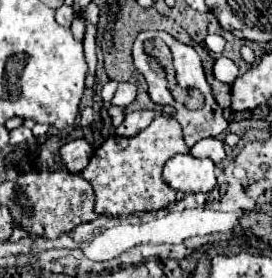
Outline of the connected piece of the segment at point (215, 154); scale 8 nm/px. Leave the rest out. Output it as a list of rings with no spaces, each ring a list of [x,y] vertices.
[[[207,137],[207,139],[201,139],[197,141],[189,153],[193,157],[199,157],[199,159],[211,159],[215,165],[219,165],[223,159],[225,159],[225,149],[223,149],[223,143],[215,137]]]

